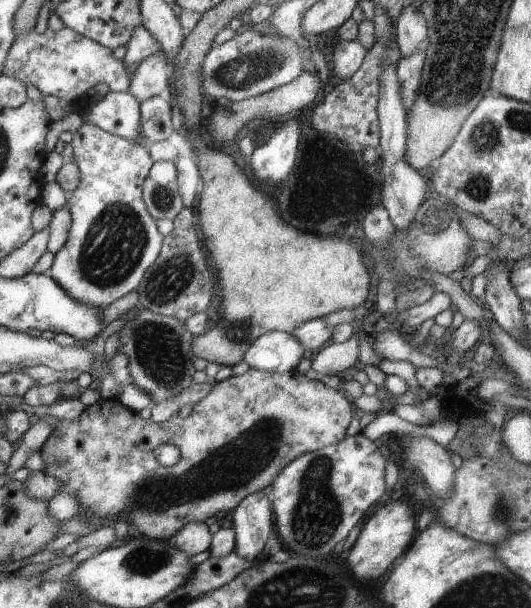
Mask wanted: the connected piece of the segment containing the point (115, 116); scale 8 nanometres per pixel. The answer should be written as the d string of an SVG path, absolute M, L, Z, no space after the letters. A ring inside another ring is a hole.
M110 91L88 109L83 119L86 124L137 143L141 138L141 107L142 103L131 92Z

